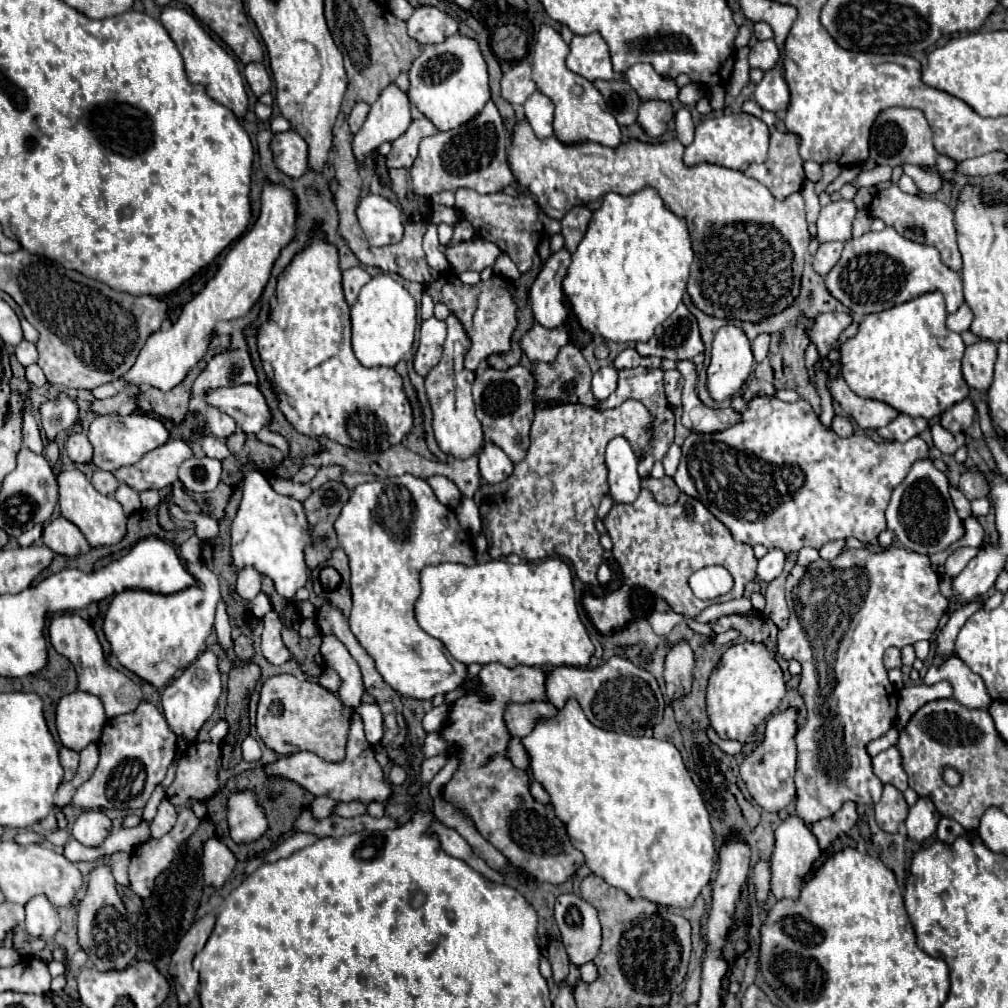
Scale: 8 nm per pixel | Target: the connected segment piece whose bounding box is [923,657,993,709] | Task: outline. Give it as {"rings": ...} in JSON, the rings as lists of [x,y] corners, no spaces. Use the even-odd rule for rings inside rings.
{"rings":[[[959,657],[947,659],[941,667],[929,667],[923,683],[933,685],[943,679],[953,685],[955,699],[969,709],[987,709],[987,705],[993,701],[983,685],[983,679],[975,675]]]}

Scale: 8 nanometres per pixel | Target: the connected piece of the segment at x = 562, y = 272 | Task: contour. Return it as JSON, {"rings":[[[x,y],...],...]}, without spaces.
{"rings":[[[559,249],[549,255],[543,263],[537,279],[531,285],[529,299],[533,307],[535,321],[543,327],[559,327],[565,323],[569,309],[565,305],[565,295],[561,283],[571,265],[571,253],[567,249]]]}

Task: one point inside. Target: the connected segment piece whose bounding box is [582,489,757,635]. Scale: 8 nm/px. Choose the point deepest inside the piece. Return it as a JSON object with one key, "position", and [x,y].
{"position":[658,546]}

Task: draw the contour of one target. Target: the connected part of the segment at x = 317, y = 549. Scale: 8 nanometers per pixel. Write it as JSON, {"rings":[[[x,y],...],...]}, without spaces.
{"rings":[[[327,481],[307,501],[303,501],[303,509],[307,515],[309,531],[313,535],[313,543],[305,549],[305,561],[309,569],[315,569],[325,559],[329,559],[331,551],[337,545],[337,535],[333,529],[335,519],[341,513],[341,507],[349,499],[349,489],[341,481]]]}

